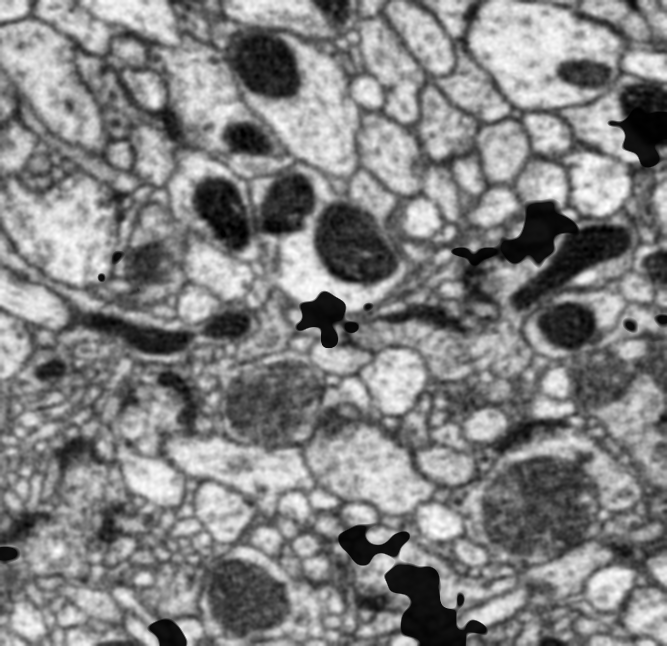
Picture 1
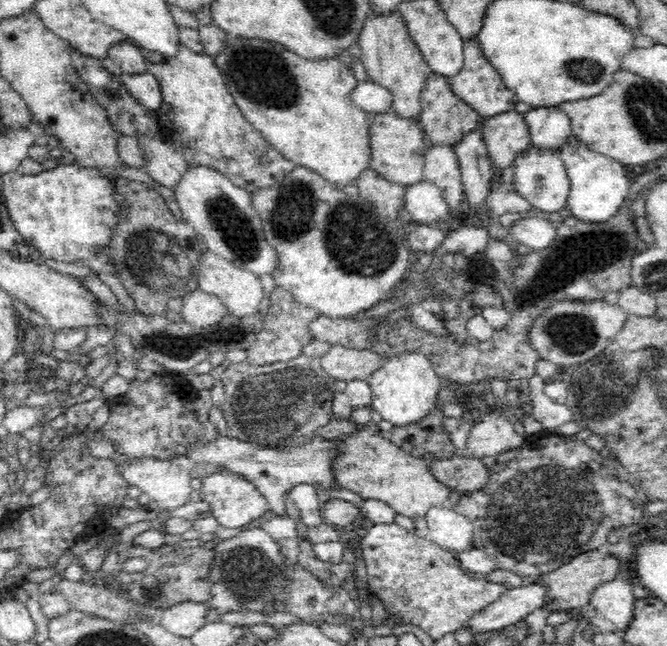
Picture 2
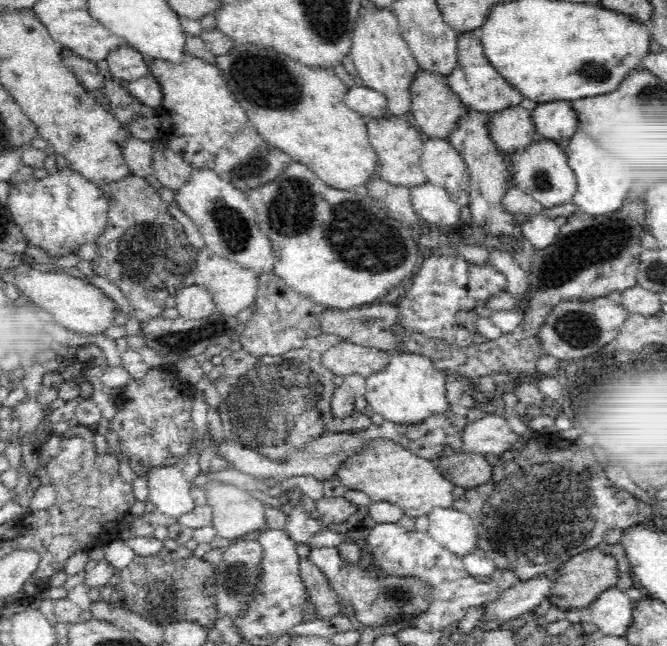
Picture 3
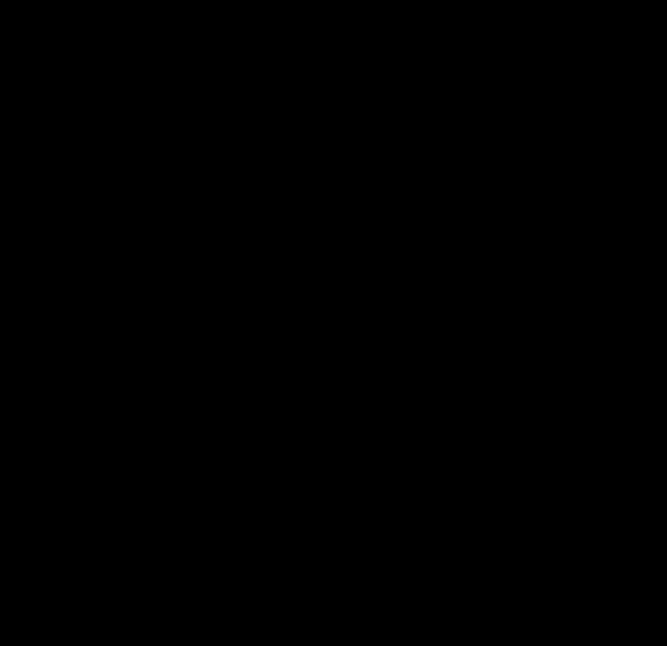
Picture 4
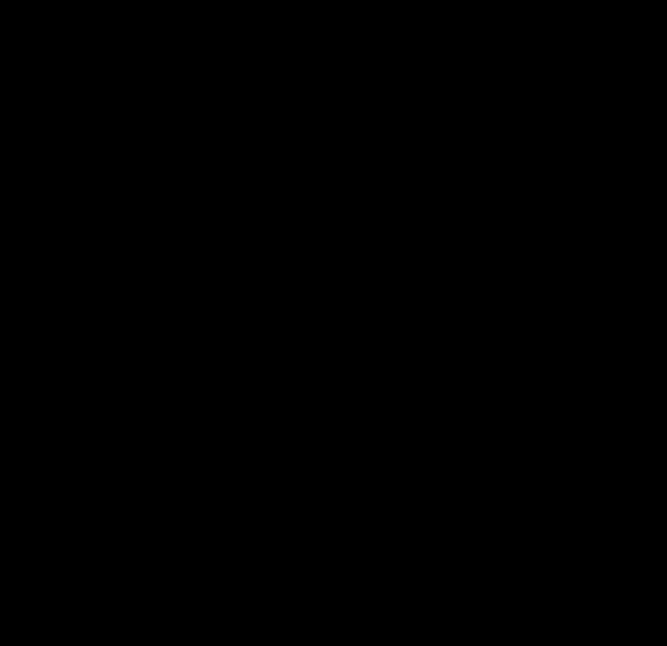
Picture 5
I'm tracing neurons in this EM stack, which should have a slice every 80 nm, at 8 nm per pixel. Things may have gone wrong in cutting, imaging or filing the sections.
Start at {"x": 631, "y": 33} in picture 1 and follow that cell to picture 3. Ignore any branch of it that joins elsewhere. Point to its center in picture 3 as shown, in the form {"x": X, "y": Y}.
{"x": 628, "y": 0}

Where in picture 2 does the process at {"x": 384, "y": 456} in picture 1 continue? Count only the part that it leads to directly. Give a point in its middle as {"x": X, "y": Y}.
{"x": 377, "y": 470}

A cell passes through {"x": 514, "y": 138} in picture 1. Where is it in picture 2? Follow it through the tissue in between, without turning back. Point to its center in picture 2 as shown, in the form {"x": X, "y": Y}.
{"x": 506, "y": 135}

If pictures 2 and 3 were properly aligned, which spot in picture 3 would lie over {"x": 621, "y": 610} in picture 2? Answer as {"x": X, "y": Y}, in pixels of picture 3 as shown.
{"x": 618, "y": 612}

